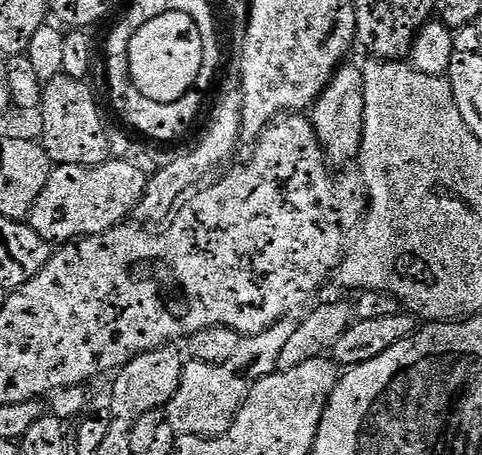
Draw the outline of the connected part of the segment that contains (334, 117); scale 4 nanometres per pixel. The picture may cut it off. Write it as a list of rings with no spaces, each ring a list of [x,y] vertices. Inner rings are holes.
[[[347,61],[336,69],[321,97],[317,97],[315,104],[309,108],[309,120],[332,168],[343,169],[339,167],[358,160],[365,133],[365,77],[362,66],[354,67],[351,61]]]

